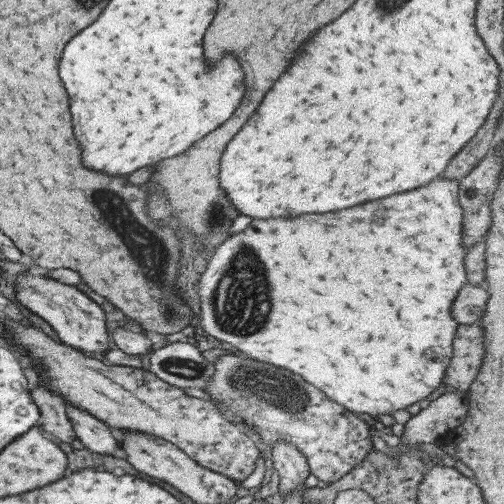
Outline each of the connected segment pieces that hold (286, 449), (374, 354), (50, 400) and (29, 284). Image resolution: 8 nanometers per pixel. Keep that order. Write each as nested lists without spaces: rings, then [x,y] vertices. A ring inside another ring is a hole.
[[[282,440],[271,446],[271,454],[272,467],[279,482],[275,501],[285,499],[290,492],[296,490],[302,497],[302,503],[306,502],[303,499],[303,481],[309,472],[304,456],[294,446]]]
[[[437,178],[421,188],[401,192],[401,194],[391,194],[387,198],[371,200],[339,212],[301,214],[293,218],[273,218],[273,220],[271,218],[251,220],[245,230],[229,236],[219,248],[215,247],[215,252],[209,256],[209,262],[196,284],[196,292],[199,295],[199,314],[196,316],[199,316],[199,326],[203,329],[204,341],[212,339],[222,344],[230,344],[242,355],[287,369],[293,374],[299,374],[305,382],[320,390],[328,400],[339,404],[347,411],[369,414],[372,418],[377,418],[381,414],[405,410],[411,404],[423,404],[428,394],[430,395],[442,382],[444,369],[452,355],[451,340],[457,324],[451,320],[449,308],[451,308],[453,296],[465,284],[463,248],[459,238],[462,229],[461,214],[463,212],[457,202],[457,182]],[[393,244],[399,244],[399,250],[389,250]],[[265,282],[277,282],[277,292],[275,290],[267,292]]]
[[[37,384],[29,391],[29,395],[33,404],[37,406],[39,423],[45,432],[55,436],[55,441],[61,443],[70,443],[76,438],[61,396],[54,395],[53,392]]]
[[[23,272],[14,280],[14,300],[22,304],[29,312],[42,318],[50,326],[54,335],[57,334],[61,343],[85,355],[95,353],[100,355],[113,348],[109,330],[106,328],[108,319],[103,309],[73,286],[65,286],[59,281],[45,275]]]

